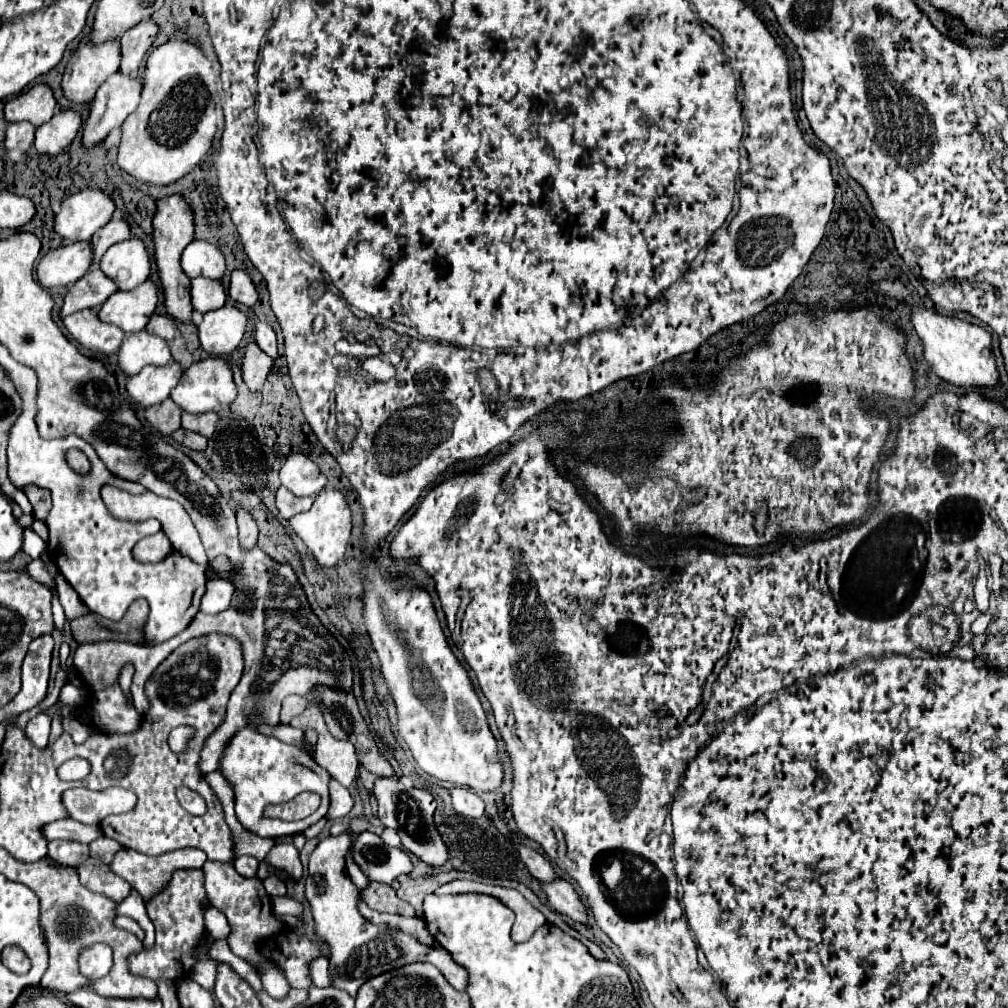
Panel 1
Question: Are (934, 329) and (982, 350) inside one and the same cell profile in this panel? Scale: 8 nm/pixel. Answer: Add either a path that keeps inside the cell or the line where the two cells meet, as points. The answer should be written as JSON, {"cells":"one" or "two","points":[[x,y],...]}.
{"cells":"one","points":[[943,344]]}

